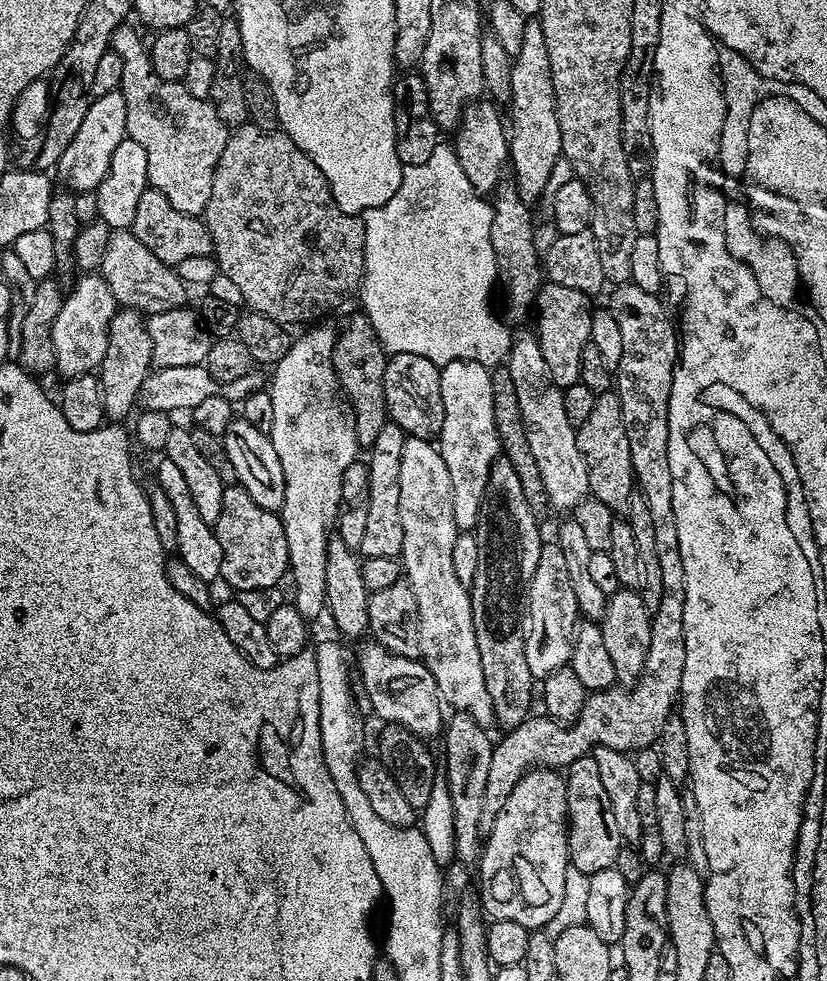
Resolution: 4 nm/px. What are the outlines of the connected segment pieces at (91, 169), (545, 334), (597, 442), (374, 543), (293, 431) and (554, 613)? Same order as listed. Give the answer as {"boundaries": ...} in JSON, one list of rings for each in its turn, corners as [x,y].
{"boundaries":[[[[120,91],[102,94],[89,103],[86,118],[82,118],[82,126],[78,126],[78,134],[70,138],[70,146],[66,146],[66,154],[62,154],[58,165],[58,173],[64,184],[73,193],[95,192],[96,187],[106,178],[106,170],[110,170],[110,154],[118,147],[118,142],[126,138],[126,98]]],[[[551,282],[540,285],[534,305],[534,335],[542,346],[542,358],[546,358],[550,378],[561,390],[580,383],[582,349],[590,342],[590,318],[593,307],[593,301],[586,294],[582,294],[582,290],[558,286]]],[[[609,390],[597,395],[586,422],[576,428],[576,441],[586,462],[589,493],[606,502],[613,514],[627,513],[628,503],[636,488],[636,475],[630,462],[630,442],[626,439],[626,426],[622,426],[622,402],[615,391]]],[[[391,422],[382,426],[366,456],[370,482],[366,489],[366,530],[358,550],[364,558],[399,557],[402,550],[402,514],[398,514],[398,470],[402,470],[402,446],[405,432]]],[[[320,322],[309,327],[300,337],[289,343],[286,354],[282,355],[271,369],[270,383],[266,391],[273,402],[272,445],[278,453],[278,462],[282,462],[282,474],[286,482],[286,494],[279,510],[280,521],[286,530],[288,547],[288,566],[290,576],[296,579],[296,588],[300,592],[322,594],[326,590],[326,546],[330,529],[342,511],[340,495],[346,492],[342,474],[350,462],[358,459],[356,442],[356,423],[352,417],[349,401],[340,391],[340,379],[332,365],[337,329]]],[[[541,543],[538,566],[534,566],[534,578],[528,581],[524,634],[526,663],[529,664],[530,674],[534,678],[543,678],[554,674],[554,670],[569,667],[577,623],[578,609],[566,558],[562,555],[559,544]]]]}

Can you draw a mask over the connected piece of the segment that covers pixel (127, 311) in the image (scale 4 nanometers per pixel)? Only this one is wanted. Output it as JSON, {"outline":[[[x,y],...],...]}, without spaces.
{"outline":[[[120,308],[108,324],[106,354],[98,369],[100,398],[105,417],[109,421],[123,421],[123,416],[137,403],[142,382],[153,368],[152,347],[145,317],[135,308]]]}

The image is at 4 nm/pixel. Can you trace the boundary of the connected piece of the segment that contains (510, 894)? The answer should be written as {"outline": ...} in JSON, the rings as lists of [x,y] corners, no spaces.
{"outline":[[[550,768],[531,769],[510,790],[502,814],[482,844],[478,897],[485,917],[522,922],[529,930],[543,929],[562,904],[569,865],[566,779]]]}

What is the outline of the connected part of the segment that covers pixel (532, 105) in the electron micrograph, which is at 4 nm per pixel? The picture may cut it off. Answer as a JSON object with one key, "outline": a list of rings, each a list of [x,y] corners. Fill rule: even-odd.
{"outline":[[[529,19],[522,30],[522,46],[512,60],[510,94],[510,174],[516,182],[522,202],[532,206],[540,195],[548,192],[550,174],[562,158],[562,130],[558,130],[558,110],[554,98],[554,82],[550,74],[550,53],[546,51],[546,37],[542,34],[539,19]]]}

